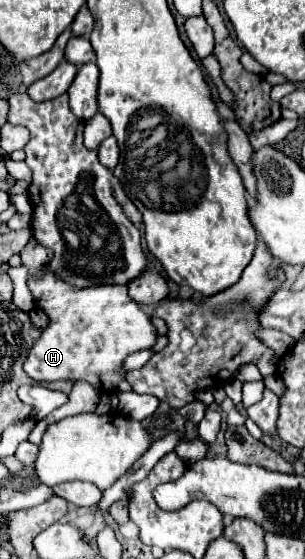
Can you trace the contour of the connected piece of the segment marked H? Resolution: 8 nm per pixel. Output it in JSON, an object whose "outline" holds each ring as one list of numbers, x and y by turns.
{"outline":[[49,271,43,277,29,273,27,287,35,297,37,309,47,313,49,325,33,343,23,371,35,381,85,381,99,393,117,391,119,381,125,379,125,359,131,353,151,349,157,339,157,329,139,305,127,295,127,285,93,285,75,287,61,281,57,273]]}

